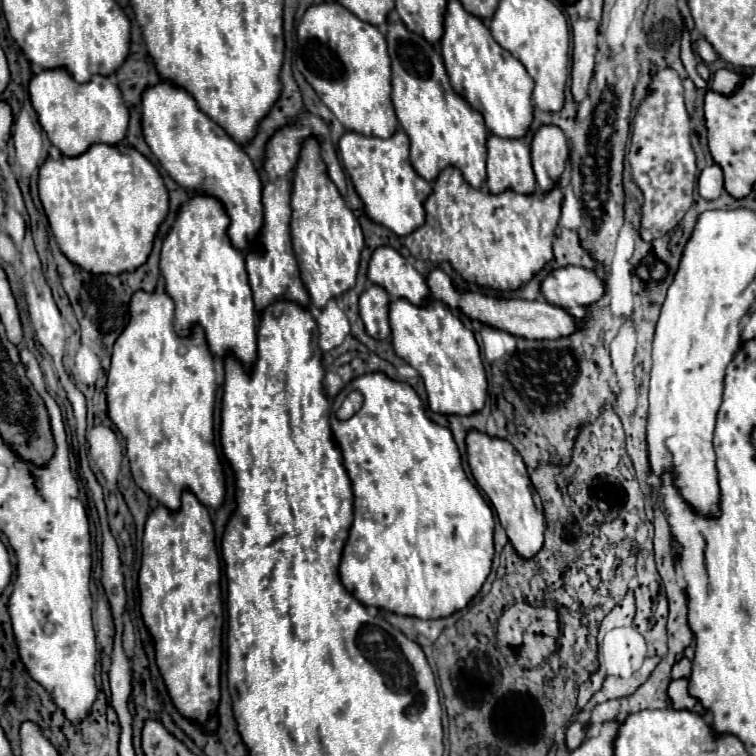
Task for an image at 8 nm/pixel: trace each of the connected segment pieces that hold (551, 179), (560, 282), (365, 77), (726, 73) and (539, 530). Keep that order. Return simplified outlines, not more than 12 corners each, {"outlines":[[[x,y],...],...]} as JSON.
{"outlines":[[[558,126],[532,138],[532,164],[540,194],[564,172],[568,140]],[[566,266],[540,290],[548,302],[574,308],[598,302],[606,282],[596,270]],[[338,2],[306,10],[296,66],[342,126],[398,118],[380,30]],[[728,68],[712,76],[710,88],[732,94],[744,76]],[[472,430],[468,464],[522,558],[544,542],[524,460]]]}

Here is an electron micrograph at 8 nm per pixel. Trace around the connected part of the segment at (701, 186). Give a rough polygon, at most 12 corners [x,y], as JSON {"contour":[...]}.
{"contour":[[718,164],[702,170],[698,192],[716,200],[724,192],[724,176]]}

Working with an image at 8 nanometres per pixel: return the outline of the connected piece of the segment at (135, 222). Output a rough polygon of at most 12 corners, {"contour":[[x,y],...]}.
{"contour":[[128,144],[48,158],[38,192],[62,254],[140,268],[168,190]]}

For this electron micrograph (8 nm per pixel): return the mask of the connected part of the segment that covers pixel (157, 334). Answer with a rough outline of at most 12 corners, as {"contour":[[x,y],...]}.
{"contour":[[138,290],[108,414],[168,510],[224,504],[216,374],[200,326]]}

